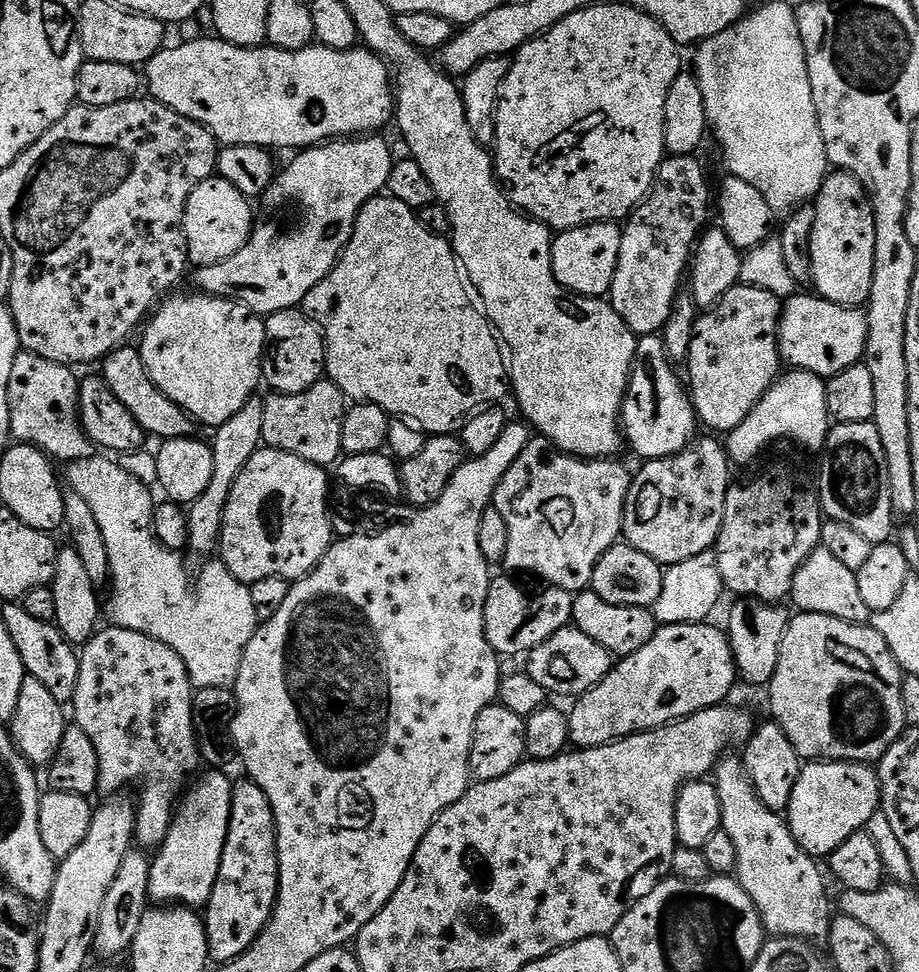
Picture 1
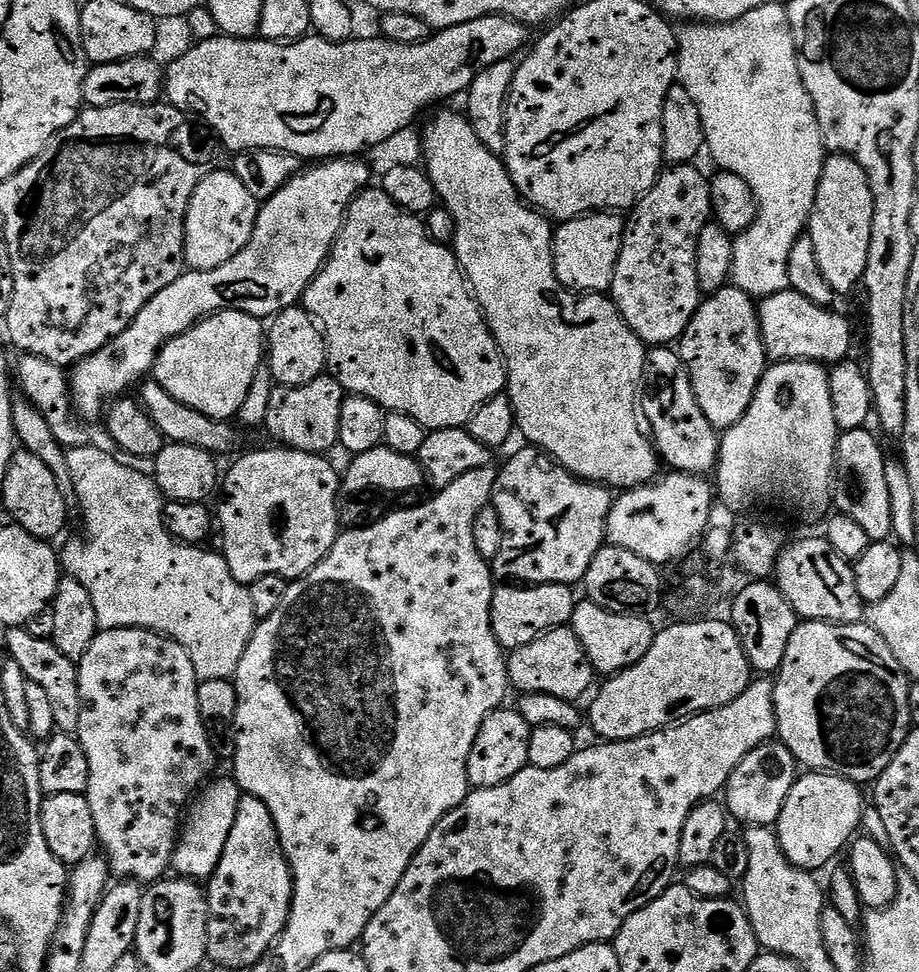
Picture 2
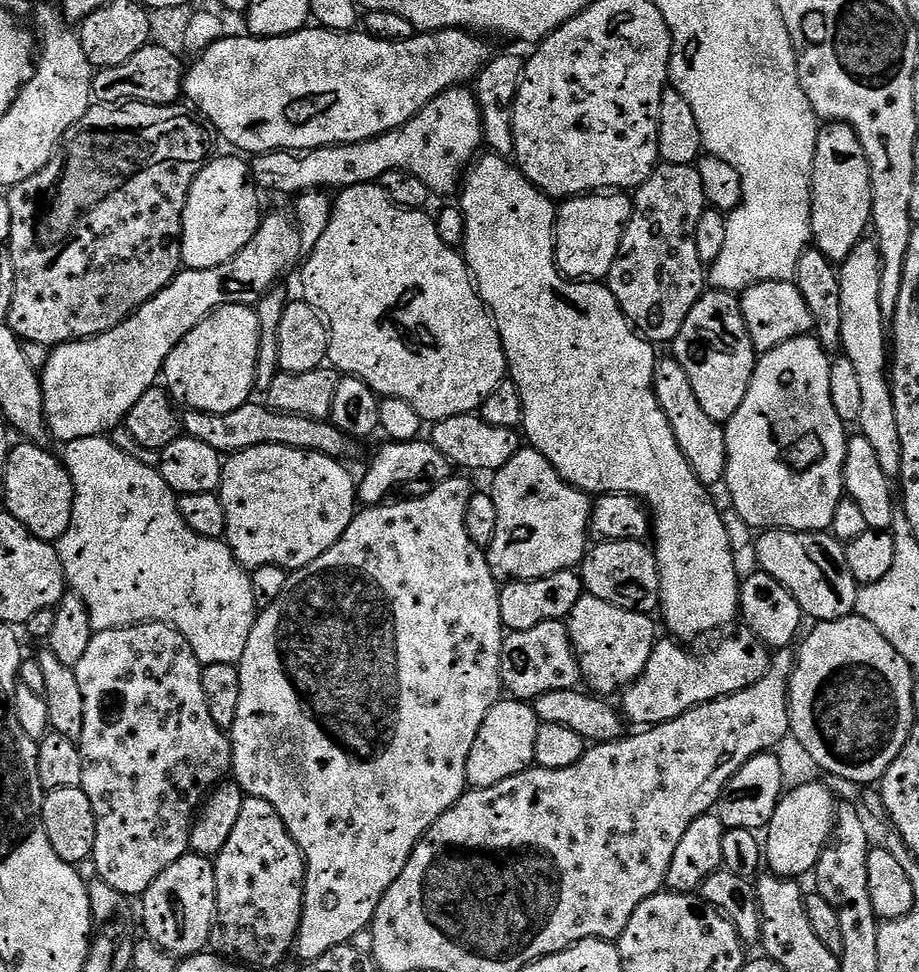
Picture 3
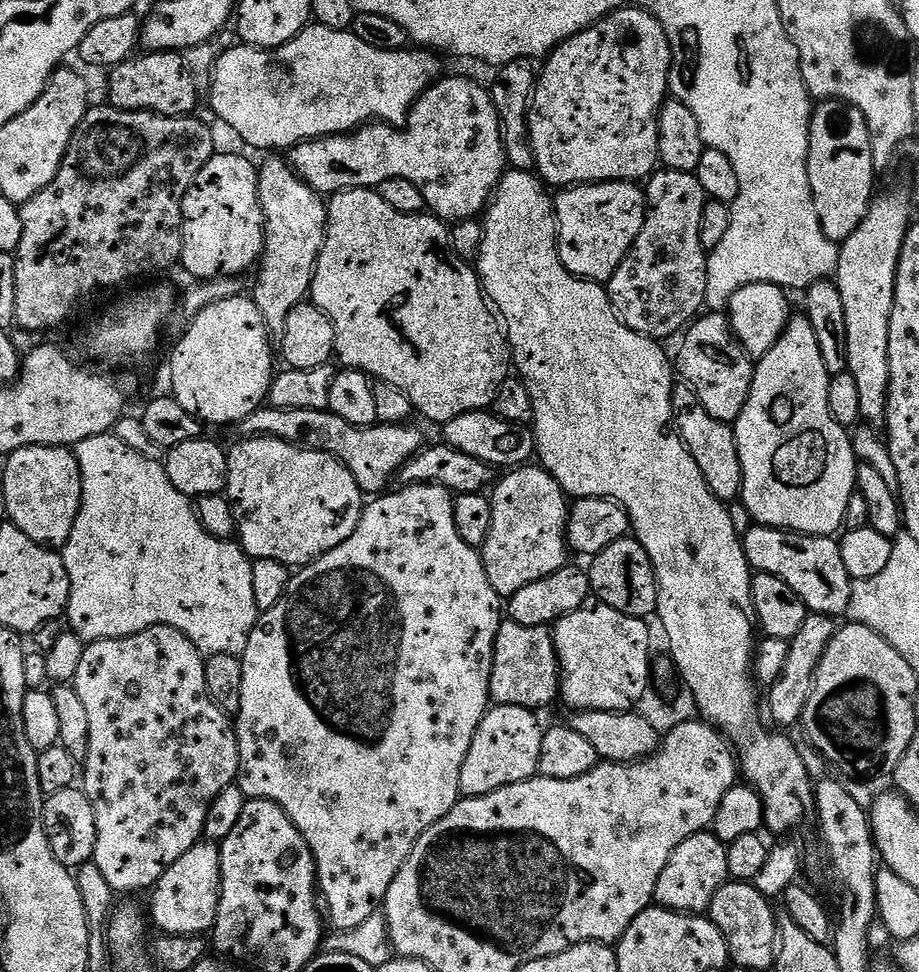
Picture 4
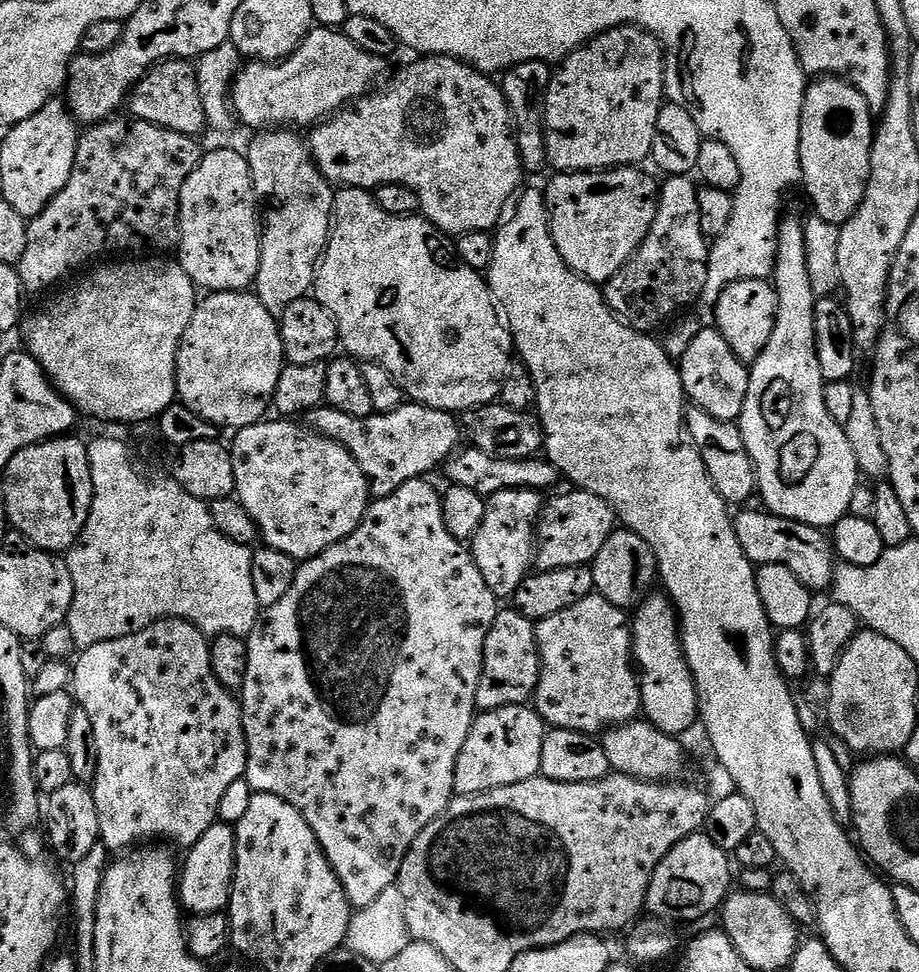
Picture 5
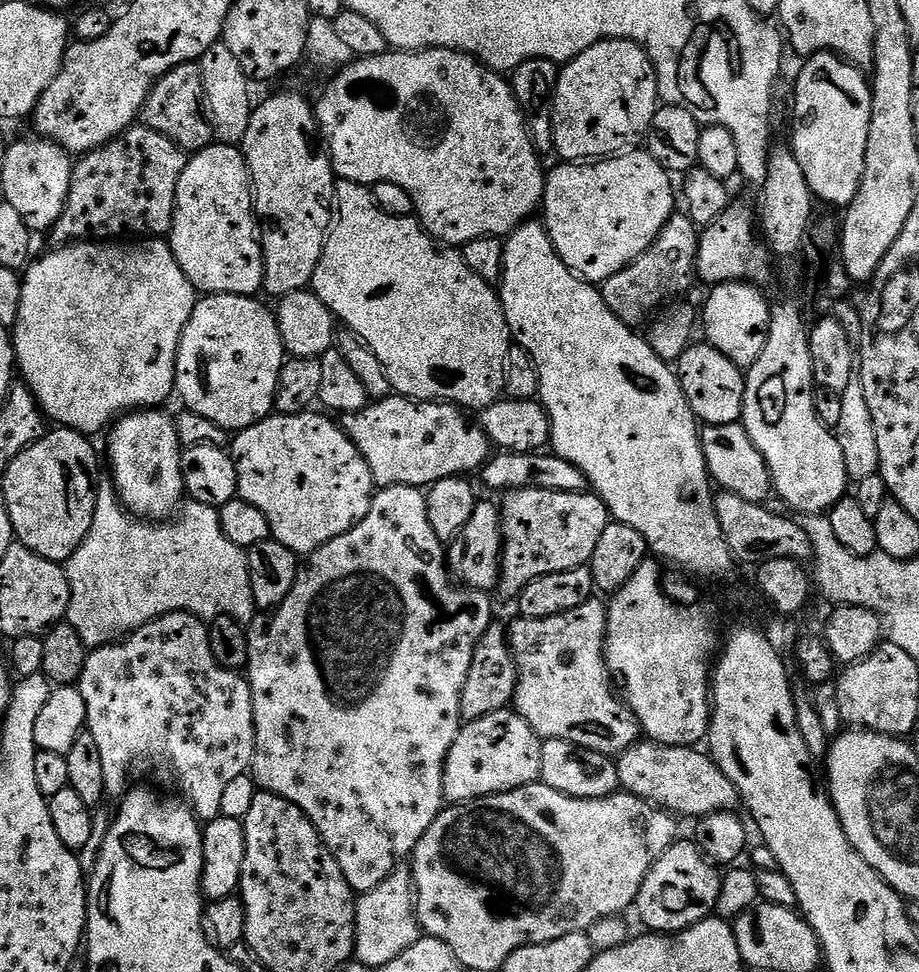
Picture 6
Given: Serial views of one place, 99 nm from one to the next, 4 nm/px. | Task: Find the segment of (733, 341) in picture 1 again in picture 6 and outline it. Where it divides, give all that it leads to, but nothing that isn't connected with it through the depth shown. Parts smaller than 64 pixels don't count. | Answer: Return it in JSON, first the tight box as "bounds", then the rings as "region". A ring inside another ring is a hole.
{"bounds":[674,342,746,426],"region":[[[693,342],[680,359],[675,361],[674,371],[682,386],[682,394],[686,394],[686,402],[690,402],[690,410],[701,425],[726,426],[741,423],[746,372],[734,366],[734,362],[730,362],[722,350],[714,350],[714,346],[706,342]]]}

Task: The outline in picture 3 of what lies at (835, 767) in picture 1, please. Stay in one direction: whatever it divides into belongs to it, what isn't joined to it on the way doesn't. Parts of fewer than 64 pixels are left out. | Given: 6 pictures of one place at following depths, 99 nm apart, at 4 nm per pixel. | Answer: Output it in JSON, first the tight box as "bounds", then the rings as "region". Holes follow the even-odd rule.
{"bounds":[762,784,838,878],"region":[[[800,784],[797,788],[789,787],[781,796],[778,806],[774,810],[774,818],[770,818],[766,835],[762,840],[766,868],[773,876],[785,878],[801,878],[815,869],[819,856],[829,844],[832,832],[835,830],[838,800],[832,797],[832,792],[824,784]]]}

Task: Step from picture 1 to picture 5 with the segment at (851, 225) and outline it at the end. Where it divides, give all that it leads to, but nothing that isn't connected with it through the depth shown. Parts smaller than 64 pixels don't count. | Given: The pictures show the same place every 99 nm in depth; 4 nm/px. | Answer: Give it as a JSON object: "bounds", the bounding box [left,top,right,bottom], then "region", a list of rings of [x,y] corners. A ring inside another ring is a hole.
{"bounds":[800,75,874,225],"region":[[[823,75],[805,87],[800,123],[802,188],[812,199],[811,211],[826,222],[842,225],[858,210],[870,178],[873,131],[874,113],[853,84]]]}

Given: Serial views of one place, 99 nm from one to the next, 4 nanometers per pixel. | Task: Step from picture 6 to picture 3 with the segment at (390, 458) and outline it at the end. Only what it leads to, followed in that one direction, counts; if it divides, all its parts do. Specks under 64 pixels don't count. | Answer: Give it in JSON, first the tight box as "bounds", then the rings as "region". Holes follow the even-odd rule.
{"bounds":[182,402,354,461],"region":[[[249,402],[230,414],[210,414],[209,412],[185,411],[182,416],[182,428],[198,442],[206,442],[206,446],[214,446],[222,454],[235,454],[242,450],[250,450],[254,446],[290,446],[307,452],[326,454],[338,461],[354,447],[353,441],[342,430],[328,420],[315,420],[305,416],[291,416],[285,412],[277,412],[267,403]]]}

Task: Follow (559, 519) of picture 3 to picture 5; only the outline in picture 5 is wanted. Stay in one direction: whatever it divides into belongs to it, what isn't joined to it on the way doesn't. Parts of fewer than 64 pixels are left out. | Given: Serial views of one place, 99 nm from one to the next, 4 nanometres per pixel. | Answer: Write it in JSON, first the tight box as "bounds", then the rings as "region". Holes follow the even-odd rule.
{"bounds":[470,490,542,598],"region":[[[502,490],[484,502],[482,526],[478,526],[470,541],[470,551],[478,566],[478,574],[498,598],[515,597],[518,586],[534,568],[536,526],[540,519],[542,496],[530,490]]]}

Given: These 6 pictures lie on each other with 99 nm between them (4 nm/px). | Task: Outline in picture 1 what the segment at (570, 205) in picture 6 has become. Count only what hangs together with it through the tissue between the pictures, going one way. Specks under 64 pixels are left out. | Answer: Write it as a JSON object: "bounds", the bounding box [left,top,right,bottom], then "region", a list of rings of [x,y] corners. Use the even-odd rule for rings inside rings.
{"bounds":[552,223,622,298],"region":[[[619,223],[587,224],[559,233],[552,241],[554,278],[570,294],[604,298],[612,291],[614,270],[618,266],[618,250],[622,250],[622,228]]]}

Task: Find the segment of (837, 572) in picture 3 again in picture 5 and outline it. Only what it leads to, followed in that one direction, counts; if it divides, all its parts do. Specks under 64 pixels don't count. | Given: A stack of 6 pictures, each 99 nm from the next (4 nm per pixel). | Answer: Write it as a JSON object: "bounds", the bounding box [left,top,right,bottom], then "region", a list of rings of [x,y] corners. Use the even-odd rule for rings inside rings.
{"bounds":[734,510,834,594],"region":[[[740,510],[735,513],[734,523],[738,542],[742,542],[742,550],[746,554],[746,558],[752,560],[753,565],[777,564],[778,566],[786,566],[786,570],[791,570],[798,577],[798,582],[802,582],[816,594],[820,594],[823,588],[824,591],[831,589],[834,579],[834,563],[832,564],[834,549],[831,539],[821,529],[811,528],[802,522],[794,522],[781,516],[774,516],[767,510],[759,510],[760,512],[744,511],[748,510]]]}

